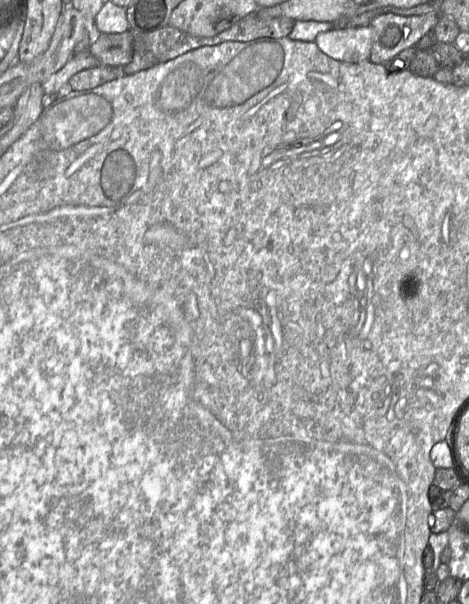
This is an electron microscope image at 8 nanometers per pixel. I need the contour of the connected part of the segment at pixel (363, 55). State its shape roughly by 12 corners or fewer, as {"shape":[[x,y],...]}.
{"shape":[[373,30],[321,32],[317,47],[341,62],[369,61]]}

